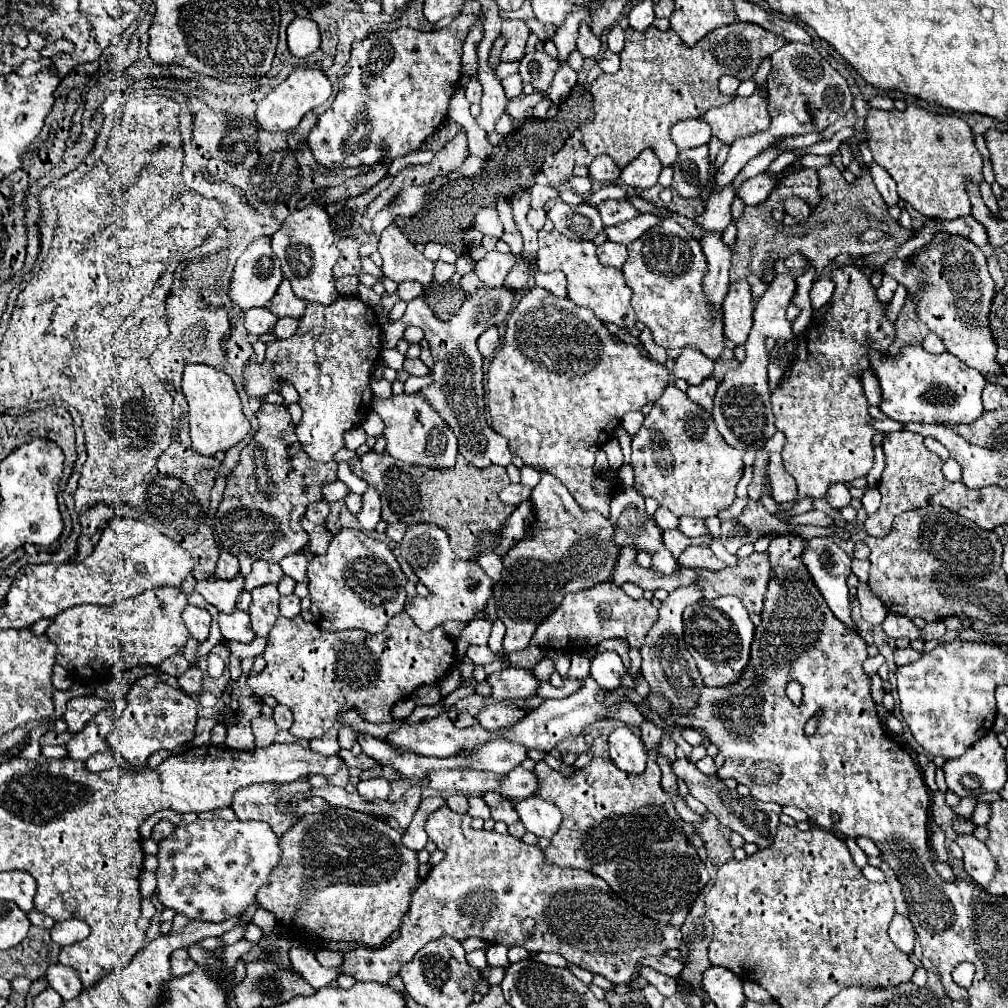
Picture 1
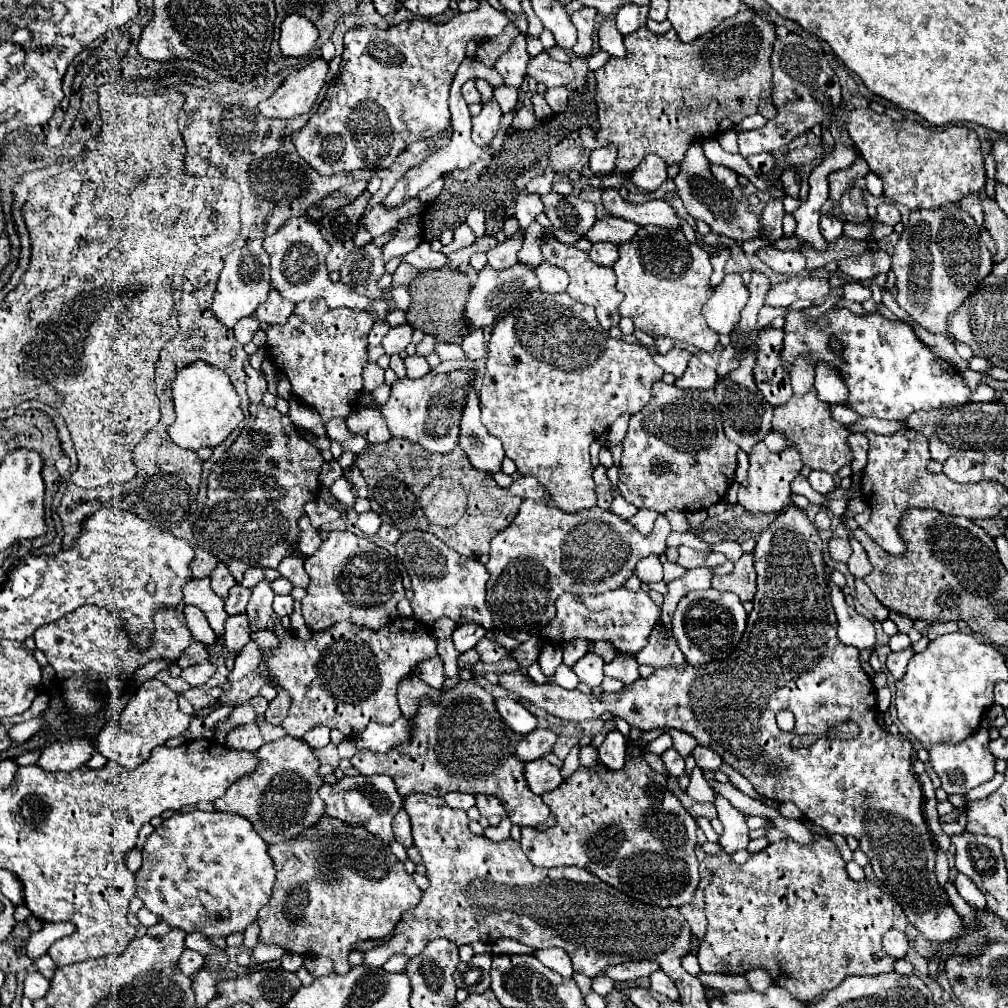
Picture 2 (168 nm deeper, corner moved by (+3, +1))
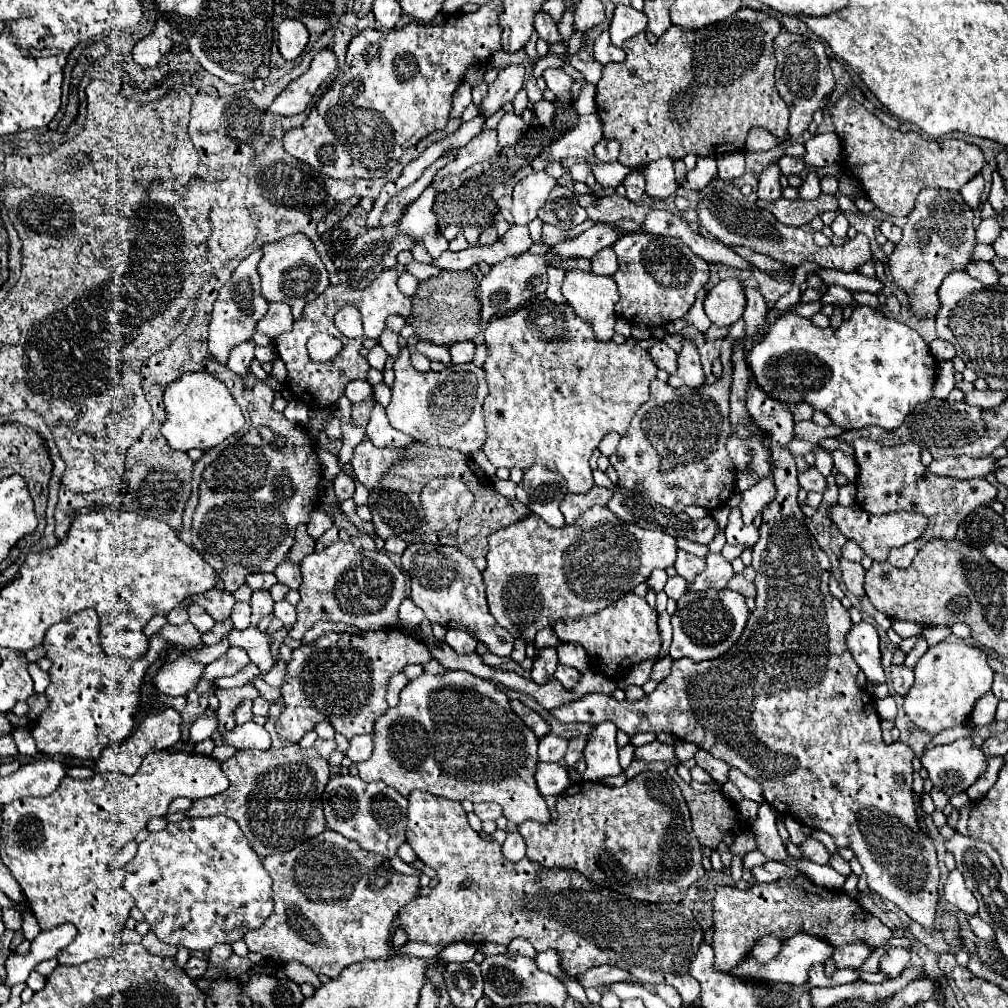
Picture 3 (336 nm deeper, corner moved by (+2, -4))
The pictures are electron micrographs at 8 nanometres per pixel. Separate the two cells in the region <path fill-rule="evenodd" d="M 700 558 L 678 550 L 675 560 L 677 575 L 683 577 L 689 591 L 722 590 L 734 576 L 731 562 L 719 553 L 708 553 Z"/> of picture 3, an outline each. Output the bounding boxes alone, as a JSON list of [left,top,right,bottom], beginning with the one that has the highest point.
[[674,550,705,584],[687,553,734,591]]

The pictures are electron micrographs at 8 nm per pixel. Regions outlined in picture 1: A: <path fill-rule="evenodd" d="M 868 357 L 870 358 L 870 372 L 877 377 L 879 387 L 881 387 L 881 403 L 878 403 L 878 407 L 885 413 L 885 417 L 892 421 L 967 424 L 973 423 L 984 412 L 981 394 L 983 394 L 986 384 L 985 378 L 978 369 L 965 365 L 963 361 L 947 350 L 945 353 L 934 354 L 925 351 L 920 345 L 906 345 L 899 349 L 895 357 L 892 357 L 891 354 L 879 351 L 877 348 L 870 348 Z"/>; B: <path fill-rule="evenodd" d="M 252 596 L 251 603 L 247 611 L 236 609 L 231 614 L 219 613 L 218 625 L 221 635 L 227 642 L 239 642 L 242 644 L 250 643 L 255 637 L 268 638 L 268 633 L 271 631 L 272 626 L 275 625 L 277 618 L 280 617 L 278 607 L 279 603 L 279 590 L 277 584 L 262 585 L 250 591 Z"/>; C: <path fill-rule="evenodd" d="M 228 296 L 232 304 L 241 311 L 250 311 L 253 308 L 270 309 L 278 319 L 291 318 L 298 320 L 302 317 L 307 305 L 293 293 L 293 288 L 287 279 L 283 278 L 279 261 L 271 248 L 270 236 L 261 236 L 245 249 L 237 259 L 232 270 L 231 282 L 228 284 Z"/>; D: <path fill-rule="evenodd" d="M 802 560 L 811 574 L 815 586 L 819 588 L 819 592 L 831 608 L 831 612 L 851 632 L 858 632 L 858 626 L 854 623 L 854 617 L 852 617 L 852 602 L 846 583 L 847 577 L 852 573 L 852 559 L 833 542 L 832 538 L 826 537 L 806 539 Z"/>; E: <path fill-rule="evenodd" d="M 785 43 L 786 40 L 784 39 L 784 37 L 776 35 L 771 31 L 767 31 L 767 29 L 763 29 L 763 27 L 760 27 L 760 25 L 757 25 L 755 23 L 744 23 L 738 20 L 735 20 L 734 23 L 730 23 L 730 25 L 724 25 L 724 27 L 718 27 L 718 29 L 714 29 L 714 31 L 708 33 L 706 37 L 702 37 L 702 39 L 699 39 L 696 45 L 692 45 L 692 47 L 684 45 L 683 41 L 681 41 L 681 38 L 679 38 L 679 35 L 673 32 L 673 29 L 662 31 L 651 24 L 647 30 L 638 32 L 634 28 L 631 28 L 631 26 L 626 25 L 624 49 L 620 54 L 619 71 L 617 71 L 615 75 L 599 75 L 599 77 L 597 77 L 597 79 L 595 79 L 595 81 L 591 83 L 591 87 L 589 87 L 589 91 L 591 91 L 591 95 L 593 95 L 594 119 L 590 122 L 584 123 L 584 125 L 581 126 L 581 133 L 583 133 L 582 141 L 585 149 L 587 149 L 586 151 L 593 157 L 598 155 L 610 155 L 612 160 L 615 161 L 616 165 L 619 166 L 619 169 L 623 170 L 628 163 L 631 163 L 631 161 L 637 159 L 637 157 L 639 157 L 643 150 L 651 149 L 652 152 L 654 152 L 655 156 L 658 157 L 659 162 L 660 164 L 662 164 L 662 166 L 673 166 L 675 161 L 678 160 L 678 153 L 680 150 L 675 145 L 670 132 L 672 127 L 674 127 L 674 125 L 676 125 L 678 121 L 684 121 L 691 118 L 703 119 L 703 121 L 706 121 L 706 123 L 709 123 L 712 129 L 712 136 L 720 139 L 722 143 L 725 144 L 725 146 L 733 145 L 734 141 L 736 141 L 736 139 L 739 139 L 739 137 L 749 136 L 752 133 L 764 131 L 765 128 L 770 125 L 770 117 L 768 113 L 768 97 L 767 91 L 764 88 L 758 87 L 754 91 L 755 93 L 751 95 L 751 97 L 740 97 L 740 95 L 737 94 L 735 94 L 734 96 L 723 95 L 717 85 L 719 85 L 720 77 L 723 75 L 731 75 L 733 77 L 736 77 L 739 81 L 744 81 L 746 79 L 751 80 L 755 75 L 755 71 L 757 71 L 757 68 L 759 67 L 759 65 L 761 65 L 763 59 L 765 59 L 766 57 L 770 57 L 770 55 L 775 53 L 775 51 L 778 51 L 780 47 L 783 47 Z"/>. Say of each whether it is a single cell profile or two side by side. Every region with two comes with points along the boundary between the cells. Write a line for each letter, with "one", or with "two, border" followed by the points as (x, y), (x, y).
A: one
B: two, border (247, 611), (250, 628), (256, 636)
C: two, border (284, 278), (278, 285), (266, 308)
D: one
E: two, border (734, 96), (729, 102), (711, 108), (699, 117)

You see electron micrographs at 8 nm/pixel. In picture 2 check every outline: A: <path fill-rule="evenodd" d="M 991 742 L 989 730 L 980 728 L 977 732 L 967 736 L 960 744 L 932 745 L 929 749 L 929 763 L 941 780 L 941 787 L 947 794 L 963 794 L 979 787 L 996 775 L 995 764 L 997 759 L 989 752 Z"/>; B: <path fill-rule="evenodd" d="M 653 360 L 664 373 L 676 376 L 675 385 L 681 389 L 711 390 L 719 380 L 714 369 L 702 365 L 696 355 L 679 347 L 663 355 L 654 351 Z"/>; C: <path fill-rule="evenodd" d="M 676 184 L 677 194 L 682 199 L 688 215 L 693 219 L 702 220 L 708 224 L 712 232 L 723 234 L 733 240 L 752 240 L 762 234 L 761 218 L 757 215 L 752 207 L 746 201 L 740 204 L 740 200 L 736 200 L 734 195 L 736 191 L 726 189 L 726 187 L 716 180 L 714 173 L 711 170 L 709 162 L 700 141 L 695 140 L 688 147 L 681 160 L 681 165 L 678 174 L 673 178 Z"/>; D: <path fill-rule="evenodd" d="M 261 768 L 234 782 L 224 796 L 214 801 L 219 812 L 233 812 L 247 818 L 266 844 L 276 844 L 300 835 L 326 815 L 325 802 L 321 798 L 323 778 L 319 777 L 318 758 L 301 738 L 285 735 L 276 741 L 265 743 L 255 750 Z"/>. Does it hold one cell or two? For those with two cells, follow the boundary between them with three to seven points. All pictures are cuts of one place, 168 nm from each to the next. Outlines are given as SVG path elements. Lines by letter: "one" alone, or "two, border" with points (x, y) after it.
A: one
B: two, border (693, 355), (689, 359), (683, 374), (677, 378)
C: one
D: one

